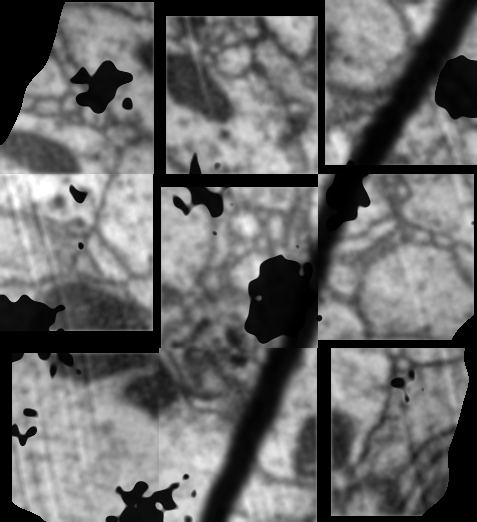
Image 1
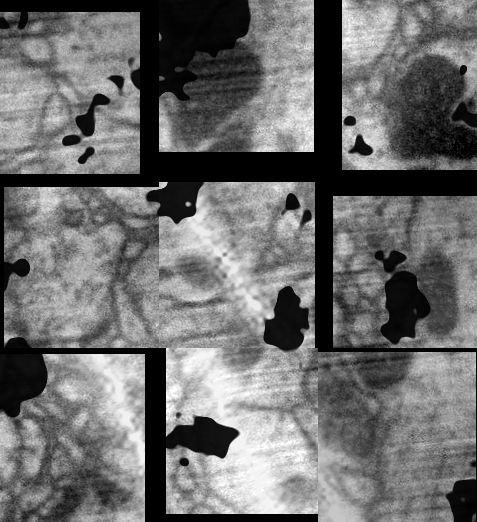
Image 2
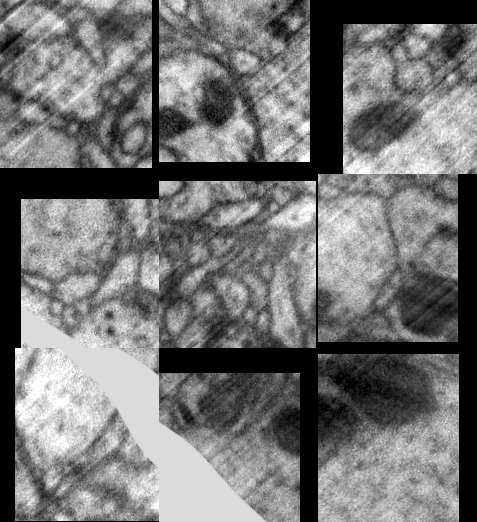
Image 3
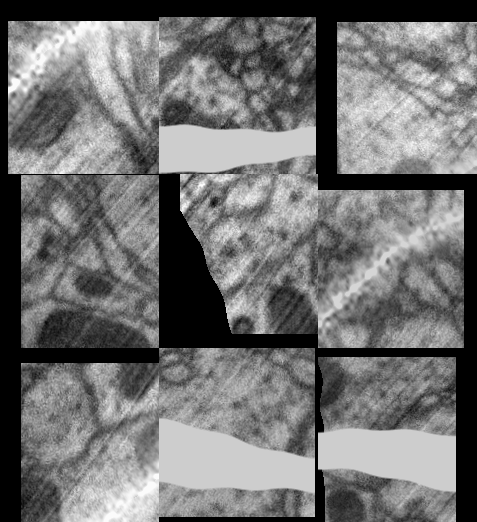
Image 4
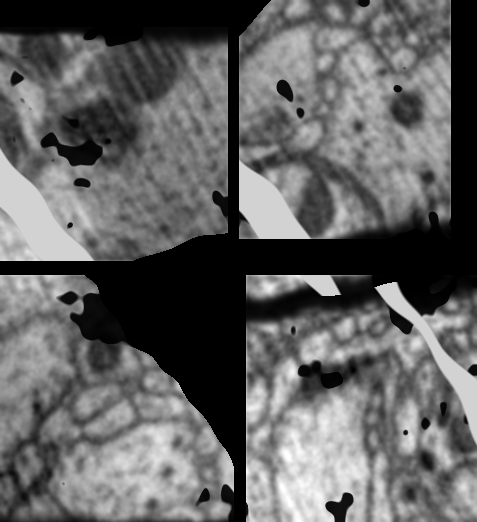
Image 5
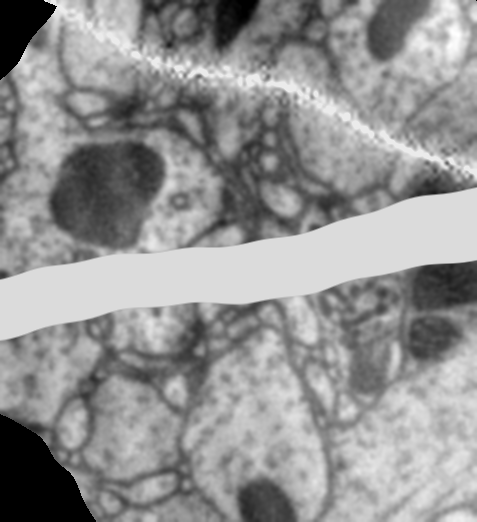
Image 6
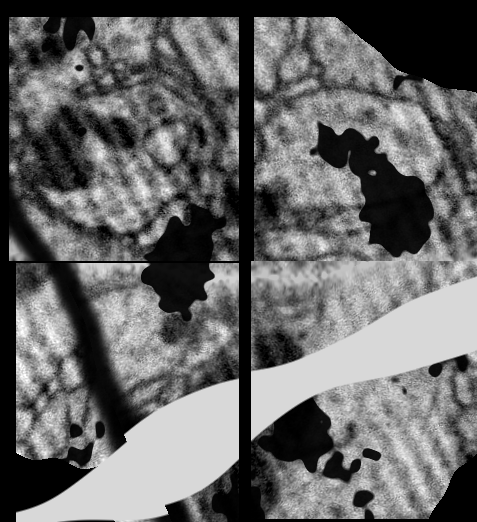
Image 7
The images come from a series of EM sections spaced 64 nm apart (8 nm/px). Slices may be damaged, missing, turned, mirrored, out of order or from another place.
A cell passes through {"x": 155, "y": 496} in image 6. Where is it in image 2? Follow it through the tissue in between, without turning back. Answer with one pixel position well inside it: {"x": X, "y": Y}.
{"x": 57, "y": 115}

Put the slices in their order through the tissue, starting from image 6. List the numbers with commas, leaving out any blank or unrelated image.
6, 1, 2, 7, 3, 5, 4

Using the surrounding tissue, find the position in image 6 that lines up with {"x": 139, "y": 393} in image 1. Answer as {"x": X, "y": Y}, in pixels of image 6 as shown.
{"x": 454, "y": 326}

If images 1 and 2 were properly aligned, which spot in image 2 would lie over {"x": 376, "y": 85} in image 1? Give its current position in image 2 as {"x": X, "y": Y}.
{"x": 372, "y": 47}

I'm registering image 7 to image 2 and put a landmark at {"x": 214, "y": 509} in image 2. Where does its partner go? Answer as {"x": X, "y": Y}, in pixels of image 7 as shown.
{"x": 93, "y": 282}

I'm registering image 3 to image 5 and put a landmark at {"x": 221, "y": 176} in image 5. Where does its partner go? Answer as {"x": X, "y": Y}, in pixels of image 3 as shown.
{"x": 419, "y": 508}

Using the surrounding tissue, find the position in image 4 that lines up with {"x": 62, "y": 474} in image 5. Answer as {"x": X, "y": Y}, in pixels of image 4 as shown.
{"x": 303, "y": 189}

